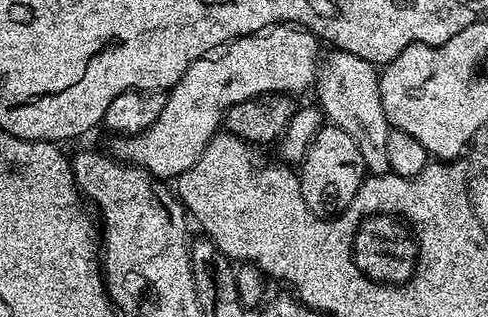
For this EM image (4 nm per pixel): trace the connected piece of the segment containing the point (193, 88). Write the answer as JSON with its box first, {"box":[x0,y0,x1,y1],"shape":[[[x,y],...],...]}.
{"box":[114,25,321,181],"shape":[[[276,25],[266,31],[259,31],[256,35],[246,35],[234,40],[206,59],[193,61],[181,81],[177,81],[177,85],[170,88],[165,109],[161,109],[161,117],[157,117],[157,121],[153,121],[153,125],[149,125],[149,129],[139,135],[128,135],[114,140],[115,158],[135,167],[143,167],[160,181],[174,180],[201,157],[205,145],[209,145],[209,141],[220,130],[223,116],[233,104],[252,99],[255,95],[296,93],[295,91],[307,91],[310,87],[312,90],[317,83],[321,62],[319,47],[321,48],[320,40],[316,39],[313,32],[302,30],[295,25]]]}

